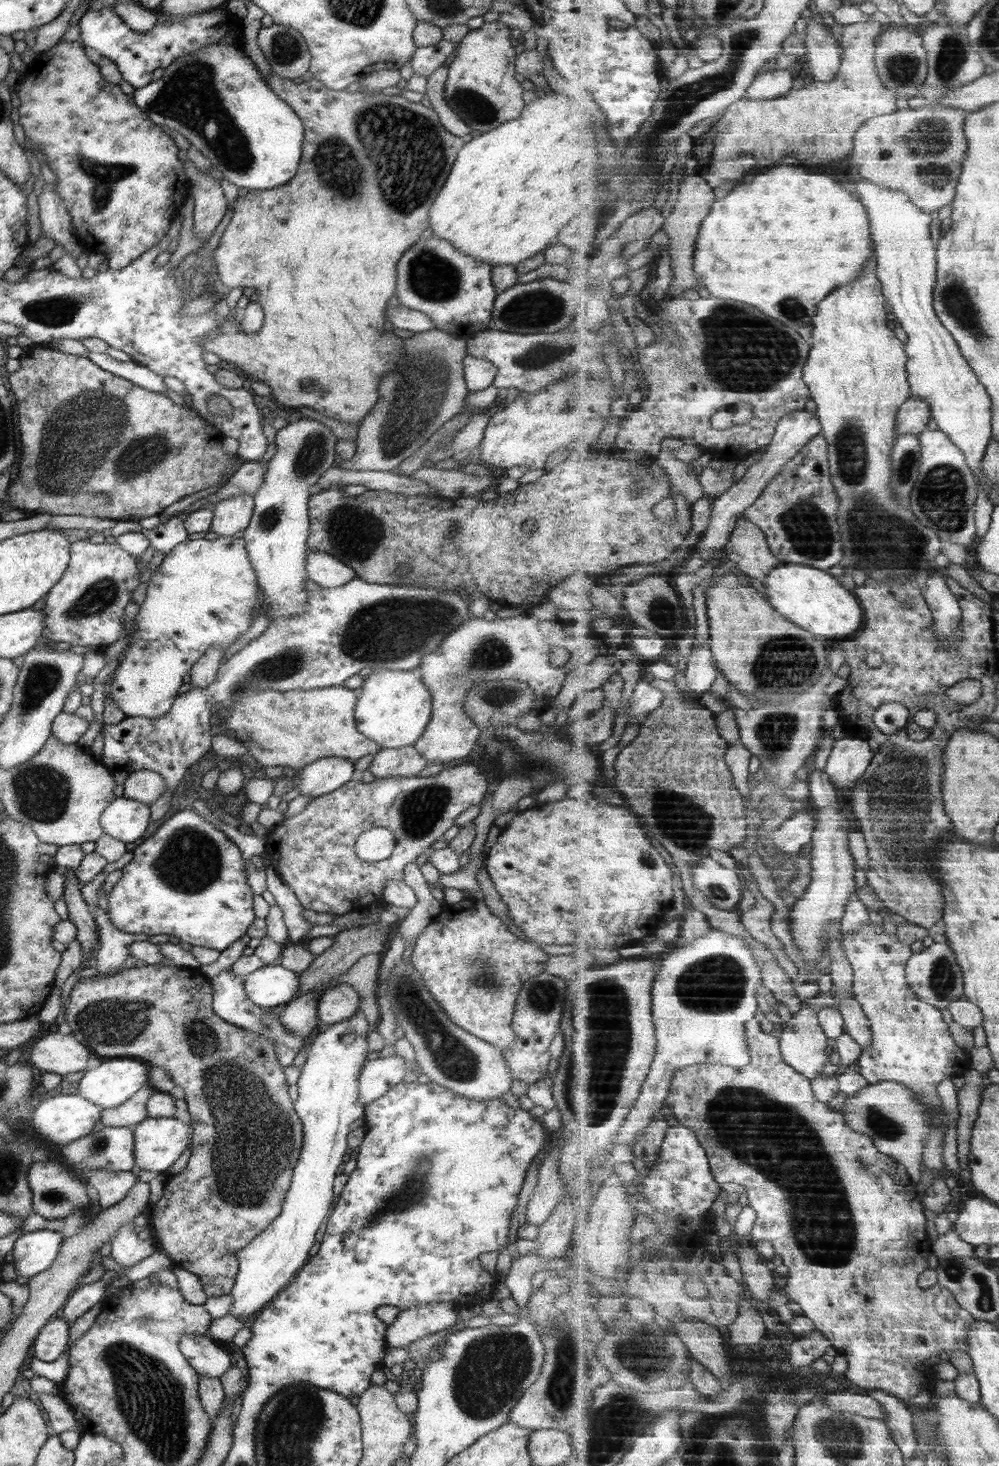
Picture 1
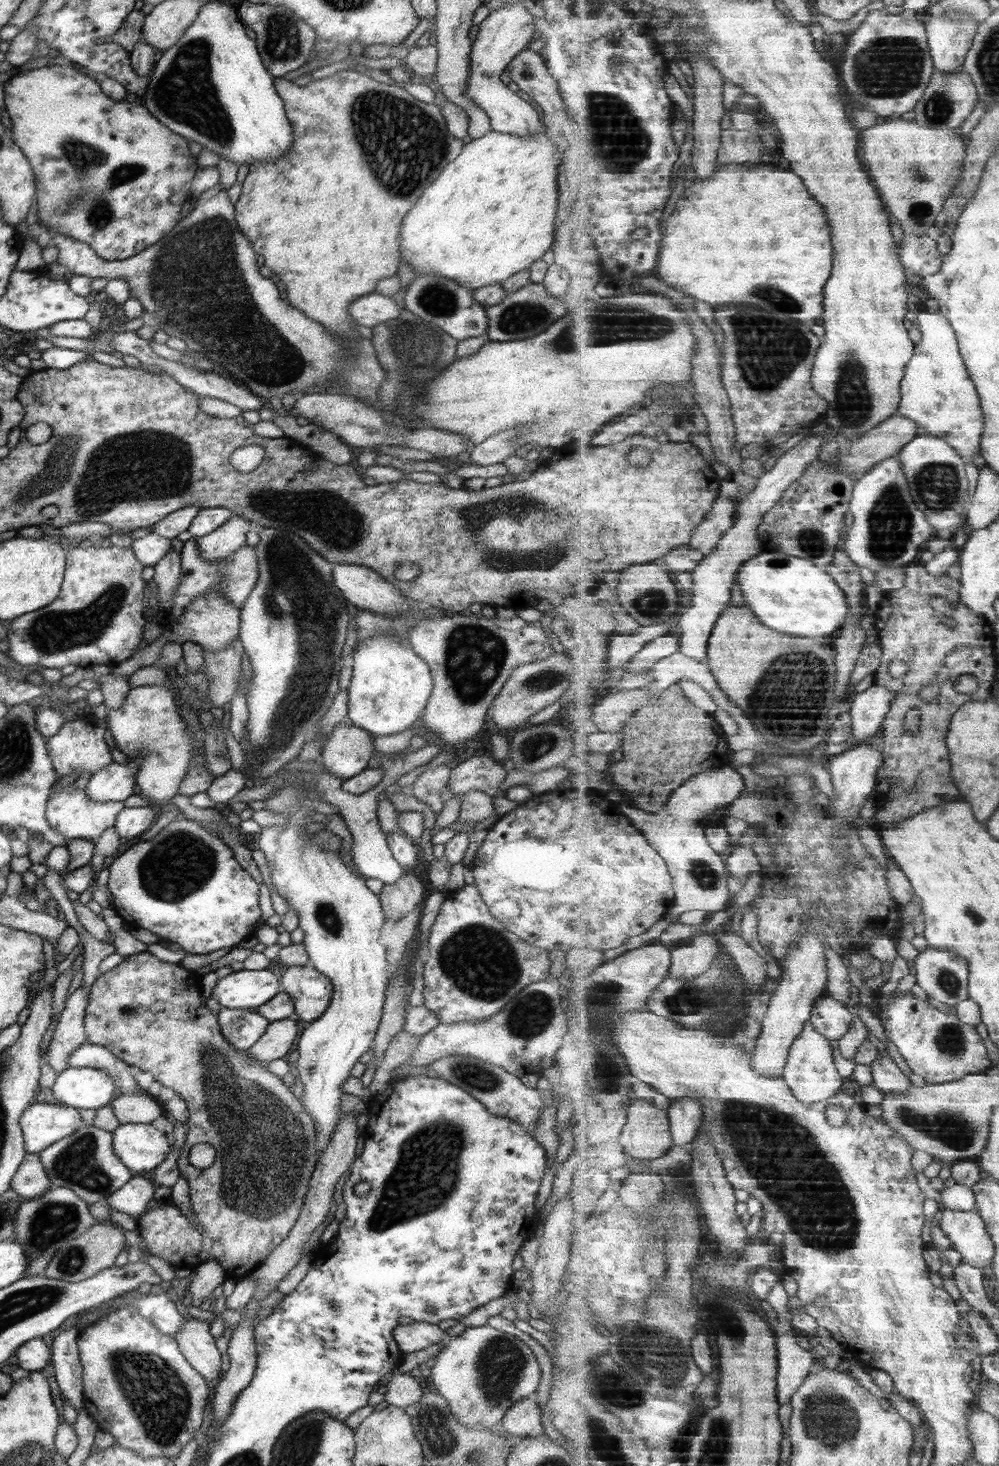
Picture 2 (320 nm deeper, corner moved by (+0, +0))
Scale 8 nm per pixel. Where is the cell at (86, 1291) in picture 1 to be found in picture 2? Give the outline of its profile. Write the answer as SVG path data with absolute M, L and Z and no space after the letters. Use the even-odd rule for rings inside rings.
M71 1327L53 1337L50 1357L61 1397L77 1413L83 1409L82 1367L76 1347L79 1334L79 1330Z

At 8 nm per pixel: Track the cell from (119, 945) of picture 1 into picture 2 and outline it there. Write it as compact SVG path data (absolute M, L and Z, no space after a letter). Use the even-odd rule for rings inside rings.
M83 981L71 993L58 1016L51 1041L46 1048L46 1063L56 1074L68 1067L67 1057L80 1044L85 1043L83 1017L87 1006L87 993L83 993Z

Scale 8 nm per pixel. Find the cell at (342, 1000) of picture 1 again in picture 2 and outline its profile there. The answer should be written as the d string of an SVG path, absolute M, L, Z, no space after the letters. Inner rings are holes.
M312 966L288 967L279 982L281 991L291 997L295 1019L311 1023L329 1004L331 983Z

